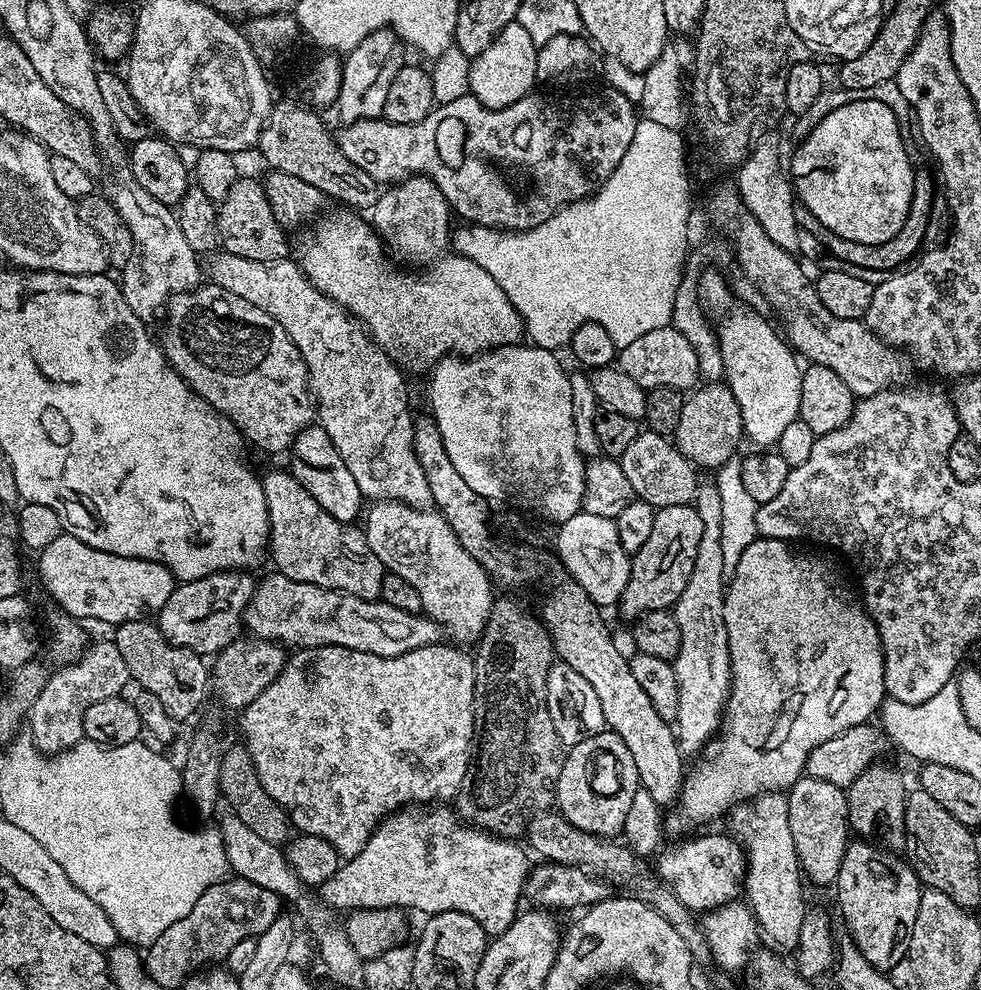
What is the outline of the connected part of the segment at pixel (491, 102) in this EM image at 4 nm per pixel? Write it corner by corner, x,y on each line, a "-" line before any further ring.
508,23
490,47
473,57
469,70
469,93
488,109
504,109
520,101
535,89
538,52
539,47
520,23

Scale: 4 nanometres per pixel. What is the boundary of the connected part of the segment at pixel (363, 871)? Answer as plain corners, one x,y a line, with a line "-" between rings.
448,806
397,810
391,816
384,817
357,856
345,859
334,878
326,878
326,882
319,885
318,895
321,900
332,900
332,909
343,914
370,908
417,908
428,916
439,912
470,914
470,918
474,918
474,922
478,922
489,937
495,938
515,922
522,908
520,900
524,896
530,863
529,853
516,844
519,843
515,839
493,836
490,832
465,824

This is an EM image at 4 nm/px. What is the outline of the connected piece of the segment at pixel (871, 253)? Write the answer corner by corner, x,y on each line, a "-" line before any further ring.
917,167
914,170
914,194
911,195
911,206
906,216
906,222
903,223
902,230
894,234
888,242
880,244
866,244
851,242
846,238
839,238
832,230
827,230
820,222
811,228
807,233
817,239
834,257
838,258
839,263
849,267
864,270
866,268
879,274
888,274
909,262
913,256
920,251
927,239
929,218
932,216
933,202
935,200
936,178
933,171
928,167

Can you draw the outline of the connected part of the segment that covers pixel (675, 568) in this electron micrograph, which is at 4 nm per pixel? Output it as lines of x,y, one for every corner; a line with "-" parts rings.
692,504
655,509
650,536
631,557
632,569
620,594
618,608
629,618
635,618
645,612
668,610
676,605
694,569
702,532
702,520

